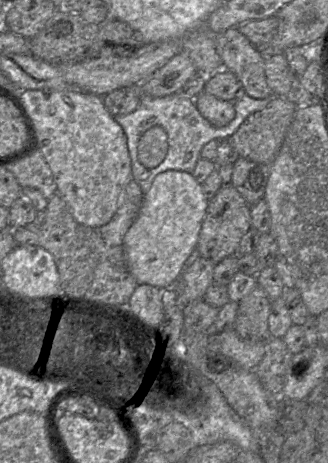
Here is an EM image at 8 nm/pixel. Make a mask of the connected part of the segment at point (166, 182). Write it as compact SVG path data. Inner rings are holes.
M168 170L155 177L124 237L126 263L138 284L167 289L179 283L185 261L197 247L208 204L202 185L192 173Z

